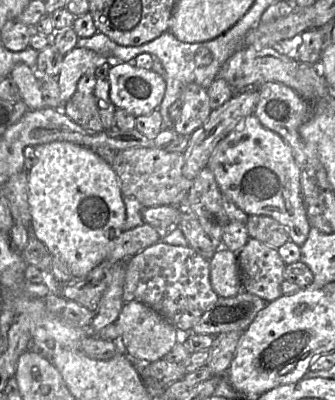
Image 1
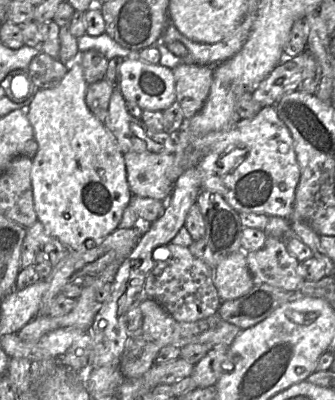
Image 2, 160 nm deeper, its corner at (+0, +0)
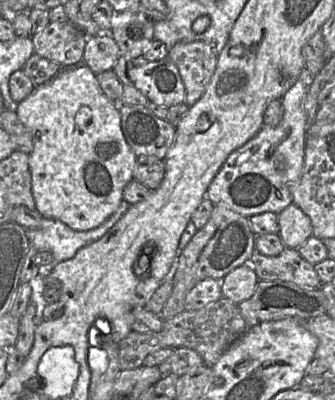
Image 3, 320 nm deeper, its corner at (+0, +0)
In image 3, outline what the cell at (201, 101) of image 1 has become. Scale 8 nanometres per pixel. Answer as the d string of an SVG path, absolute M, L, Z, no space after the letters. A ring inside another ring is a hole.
M202 41L179 42L168 52L168 58L177 66L185 86L185 104L196 103L216 69L218 54Z

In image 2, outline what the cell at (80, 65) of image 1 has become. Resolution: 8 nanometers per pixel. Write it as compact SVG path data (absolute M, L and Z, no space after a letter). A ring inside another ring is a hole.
M78 61L70 65L56 87L35 90L30 106L23 107L21 111L27 115L38 144L31 169L33 201L38 221L43 224L47 234L72 250L84 252L100 245L118 228L132 193L127 180L124 154L115 136L91 113L85 103L88 84L82 66Z

